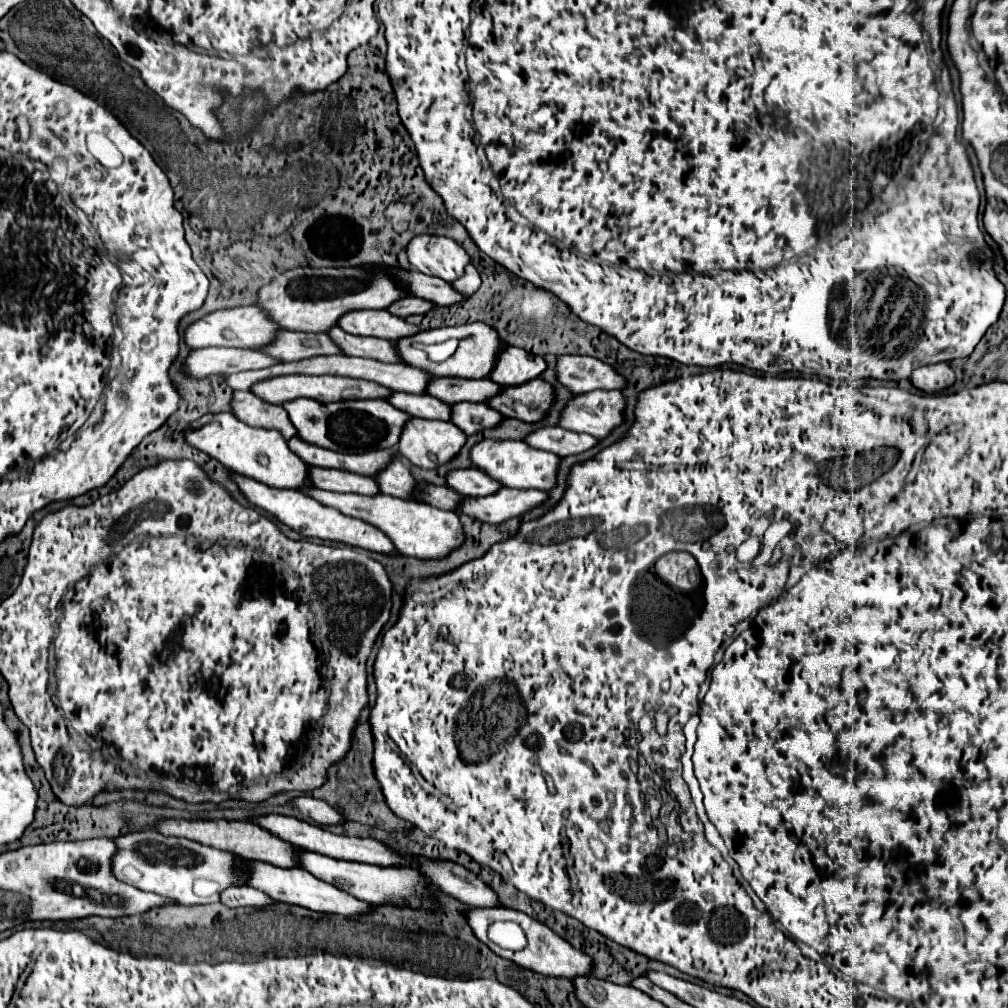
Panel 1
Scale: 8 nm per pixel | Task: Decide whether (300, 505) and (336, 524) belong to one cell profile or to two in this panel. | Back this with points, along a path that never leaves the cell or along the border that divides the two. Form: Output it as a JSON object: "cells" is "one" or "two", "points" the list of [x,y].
{"cells":"one","points":[[320,512]]}

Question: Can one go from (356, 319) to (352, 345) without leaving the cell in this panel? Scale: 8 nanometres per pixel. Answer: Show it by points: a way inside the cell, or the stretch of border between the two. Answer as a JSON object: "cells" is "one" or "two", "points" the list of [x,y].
{"cells":"two","points":[[338,325],[343,330],[346,330],[349,334],[355,334],[355,336],[372,336],[375,338],[391,340],[391,342],[394,343]]}

